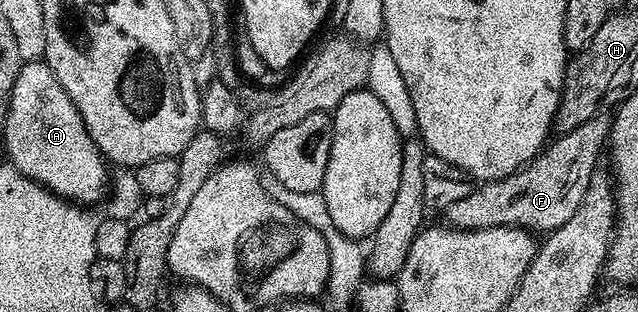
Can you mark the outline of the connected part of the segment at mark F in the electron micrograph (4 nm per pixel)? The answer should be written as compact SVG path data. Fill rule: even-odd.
M603 112L584 120L571 134L558 134L527 166L500 180L483 182L467 198L456 200L444 212L445 221L455 230L515 226L538 236L568 224L599 167L598 153L607 145L611 121L611 115Z

